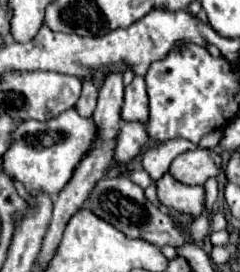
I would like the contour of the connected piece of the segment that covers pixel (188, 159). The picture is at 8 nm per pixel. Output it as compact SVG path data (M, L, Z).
M194 149L180 153L168 173L184 185L204 185L210 177L216 177L222 169L222 157L210 149Z

